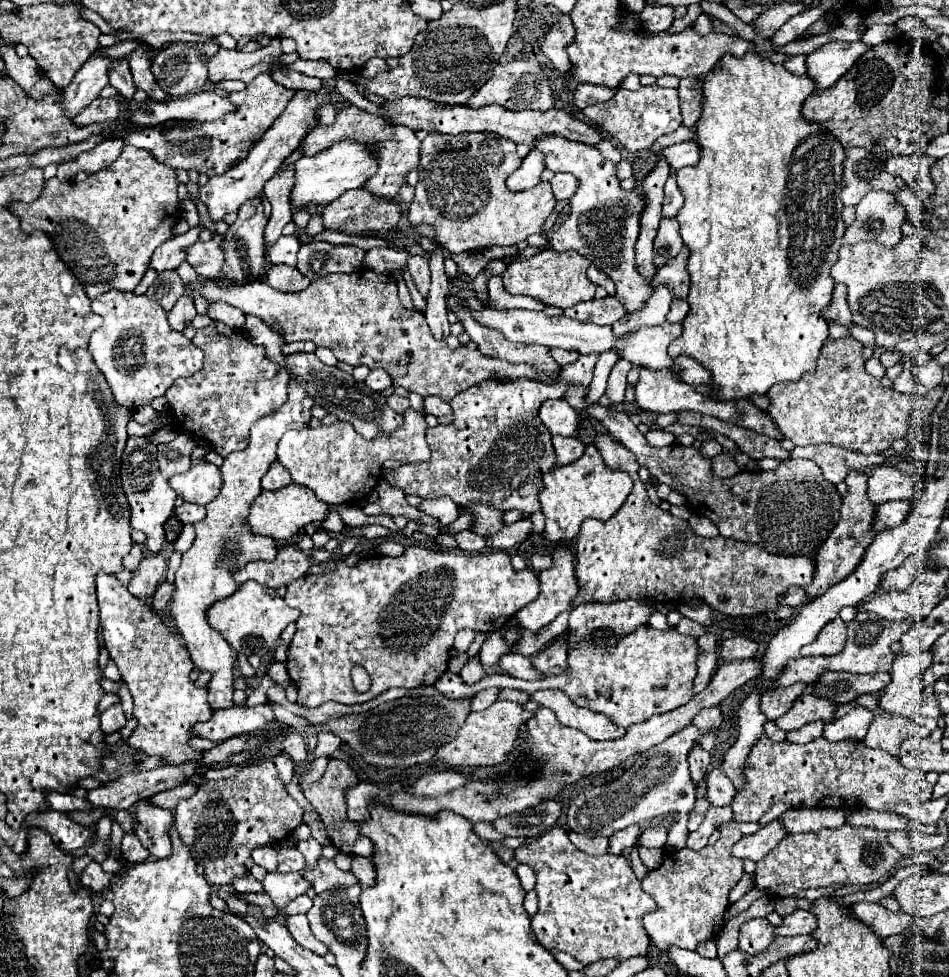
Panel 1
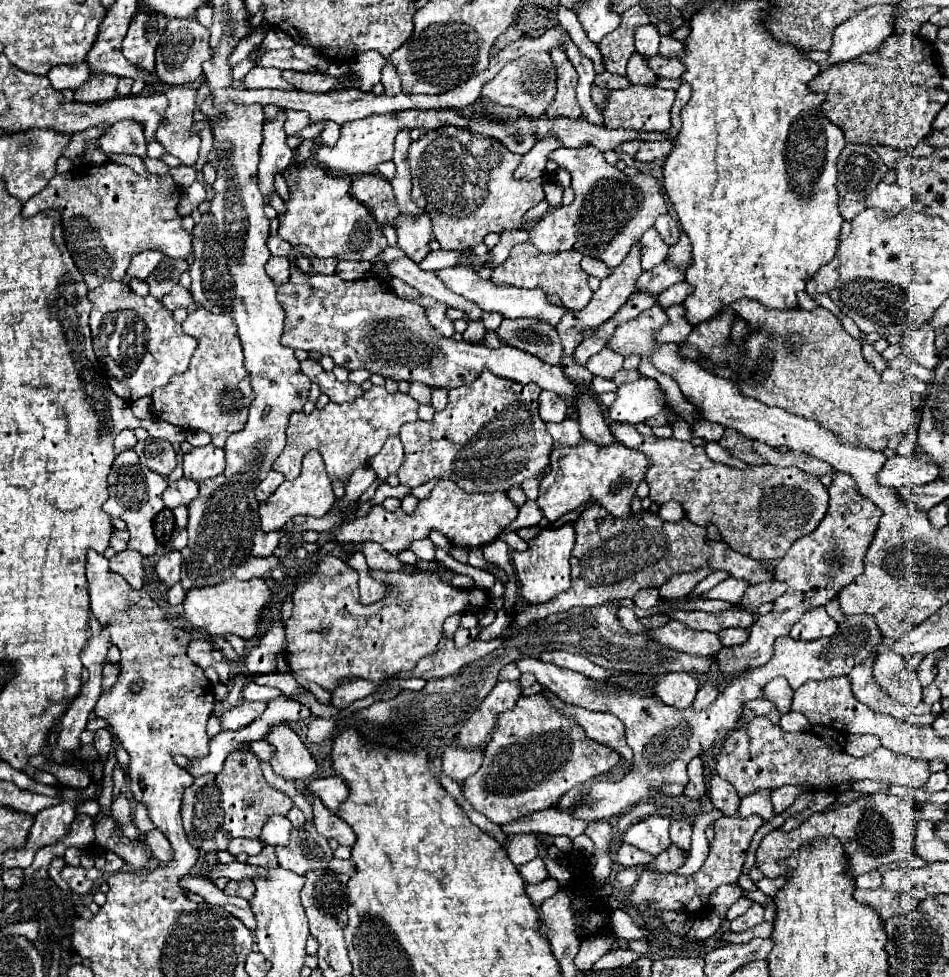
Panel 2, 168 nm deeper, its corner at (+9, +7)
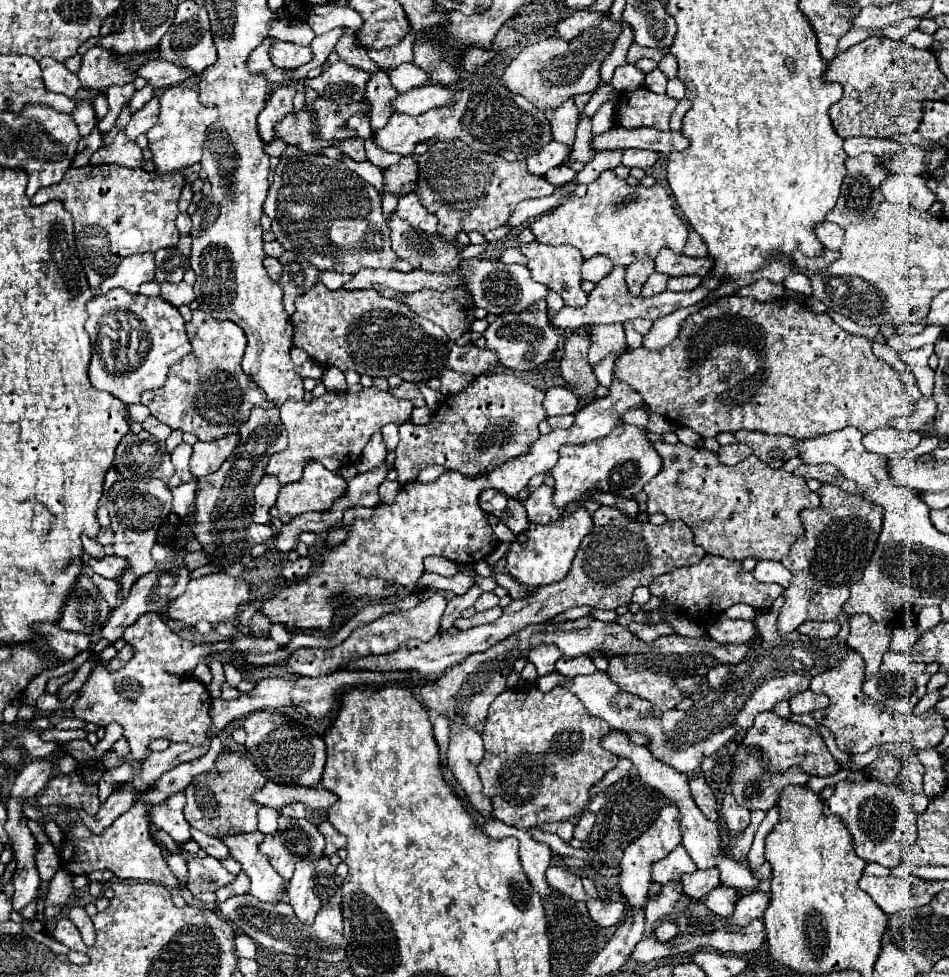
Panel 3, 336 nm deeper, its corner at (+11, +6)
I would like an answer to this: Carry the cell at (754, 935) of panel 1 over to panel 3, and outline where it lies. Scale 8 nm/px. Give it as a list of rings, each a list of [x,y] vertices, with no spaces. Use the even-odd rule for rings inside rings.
[[[761,890],[753,892],[753,894],[747,894],[747,896],[741,896],[737,900],[737,906],[735,906],[735,914],[729,918],[729,922],[733,926],[739,926],[739,928],[745,928],[749,926],[755,918],[761,918],[765,908],[769,904],[769,896]]]

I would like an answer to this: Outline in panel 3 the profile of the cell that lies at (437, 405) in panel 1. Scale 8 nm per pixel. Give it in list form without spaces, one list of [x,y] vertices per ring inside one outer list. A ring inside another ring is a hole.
[[[403,382],[399,388],[391,388],[389,392],[395,394],[397,398],[405,398],[405,400],[409,400],[415,408],[425,406],[423,394],[421,394],[421,390],[419,390],[419,386],[417,386],[415,382]]]

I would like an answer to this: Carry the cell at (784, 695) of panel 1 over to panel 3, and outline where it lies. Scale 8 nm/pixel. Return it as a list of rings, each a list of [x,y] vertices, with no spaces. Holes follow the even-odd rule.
[[[805,690],[789,698],[789,706],[793,714],[805,714],[805,712],[813,712],[817,708],[827,706],[827,700],[821,694],[811,694],[811,690]]]

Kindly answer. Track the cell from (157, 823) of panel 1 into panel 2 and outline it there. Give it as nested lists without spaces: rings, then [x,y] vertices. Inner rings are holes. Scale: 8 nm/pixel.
[[[153,829],[153,831],[145,833],[145,843],[147,843],[147,847],[151,849],[151,853],[159,861],[171,861],[173,859],[173,849],[171,849],[167,837],[159,829]]]

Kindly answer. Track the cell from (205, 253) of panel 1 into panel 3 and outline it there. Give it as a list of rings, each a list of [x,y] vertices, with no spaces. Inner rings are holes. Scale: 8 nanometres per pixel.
[[[117,164],[69,168],[61,182],[45,186],[31,198],[35,206],[49,200],[61,200],[73,216],[75,248],[87,274],[89,286],[99,288],[103,280],[115,274],[119,262],[131,254],[157,252],[179,242],[175,218],[177,202],[185,178],[181,174],[153,174],[141,168],[125,168]]]

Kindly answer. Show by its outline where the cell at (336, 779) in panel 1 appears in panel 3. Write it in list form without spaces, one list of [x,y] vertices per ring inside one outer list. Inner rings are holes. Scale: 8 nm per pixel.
[[[327,820],[321,822],[321,824],[317,824],[317,828],[319,828],[319,832],[325,836],[325,842],[327,842],[325,854],[327,854],[327,856],[329,856],[329,854],[335,854],[337,850],[341,850],[341,848],[347,844],[347,838],[345,838],[341,832],[337,832]]]

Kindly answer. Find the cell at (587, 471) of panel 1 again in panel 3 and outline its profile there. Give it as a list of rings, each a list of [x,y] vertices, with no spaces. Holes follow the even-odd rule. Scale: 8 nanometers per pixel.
[[[621,424],[603,440],[579,446],[563,444],[559,448],[559,462],[551,470],[551,476],[555,478],[553,506],[565,508],[567,504],[575,502],[589,490],[611,492],[615,496],[633,500],[659,470],[661,470],[661,458],[651,448],[651,442],[645,438],[645,430]]]

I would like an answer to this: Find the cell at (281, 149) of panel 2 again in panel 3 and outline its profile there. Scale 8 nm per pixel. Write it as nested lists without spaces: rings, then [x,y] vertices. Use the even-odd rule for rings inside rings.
[[[283,86],[271,92],[271,102],[267,102],[267,106],[261,110],[257,118],[259,134],[263,142],[275,140],[275,124],[293,110],[293,96],[295,96],[295,88],[291,86]]]

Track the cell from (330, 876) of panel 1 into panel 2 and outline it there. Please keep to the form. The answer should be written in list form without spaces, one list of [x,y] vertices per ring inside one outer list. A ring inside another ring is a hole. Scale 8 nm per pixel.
[[[307,821],[303,829],[291,829],[289,845],[275,847],[279,865],[297,875],[305,875],[311,869],[325,869],[333,859],[333,851],[325,837]]]

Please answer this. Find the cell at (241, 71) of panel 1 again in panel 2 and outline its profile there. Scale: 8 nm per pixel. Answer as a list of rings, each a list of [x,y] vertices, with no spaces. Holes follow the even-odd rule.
[[[255,49],[249,57],[255,59],[259,67],[277,67],[277,69],[281,69],[281,71],[285,71],[285,69],[309,71],[309,69],[311,69],[305,61],[293,57],[293,55],[289,53],[289,49],[277,49],[277,51],[267,51],[267,53],[259,53],[259,51]]]

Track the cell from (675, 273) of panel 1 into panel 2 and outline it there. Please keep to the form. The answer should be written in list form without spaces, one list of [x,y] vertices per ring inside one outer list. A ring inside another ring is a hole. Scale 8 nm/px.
[[[681,233],[679,243],[669,249],[669,261],[671,261],[673,265],[681,267],[681,269],[683,269],[685,265],[689,265],[689,261],[691,261],[691,241],[689,241],[689,237],[687,237],[685,233]]]

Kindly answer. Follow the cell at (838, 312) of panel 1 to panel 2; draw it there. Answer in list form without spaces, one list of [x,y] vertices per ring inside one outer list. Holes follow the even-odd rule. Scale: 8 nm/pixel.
[[[837,257],[823,265],[821,271],[817,271],[809,281],[807,281],[807,293],[817,295],[817,293],[829,293],[837,281]]]

